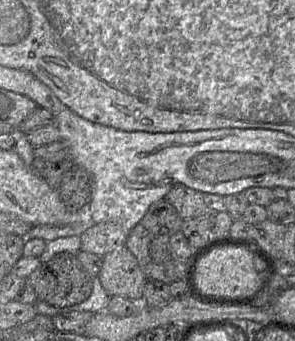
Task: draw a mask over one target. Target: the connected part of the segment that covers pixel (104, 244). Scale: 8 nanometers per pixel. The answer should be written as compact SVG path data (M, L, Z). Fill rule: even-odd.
M117 222L89 223L80 235L81 250L100 257L126 245L126 230Z

